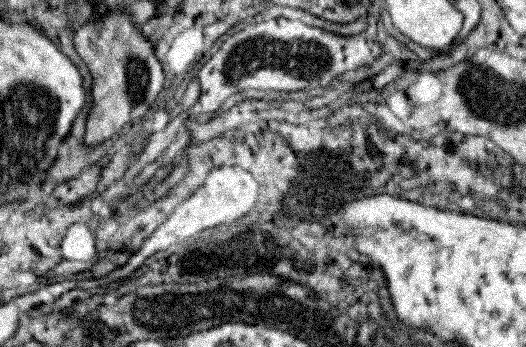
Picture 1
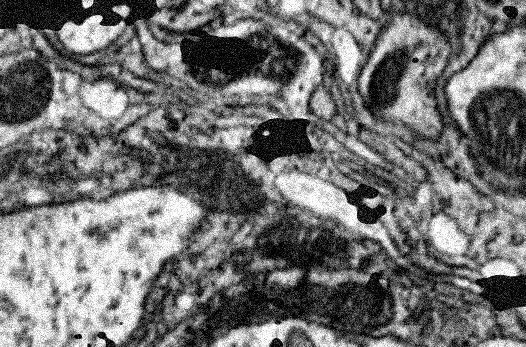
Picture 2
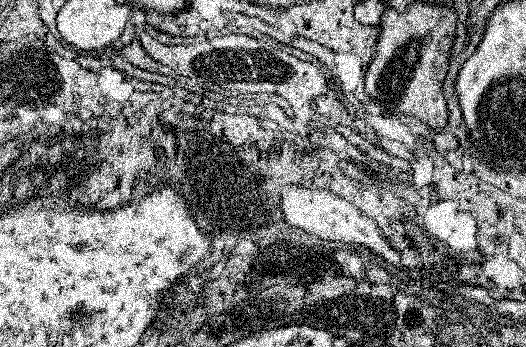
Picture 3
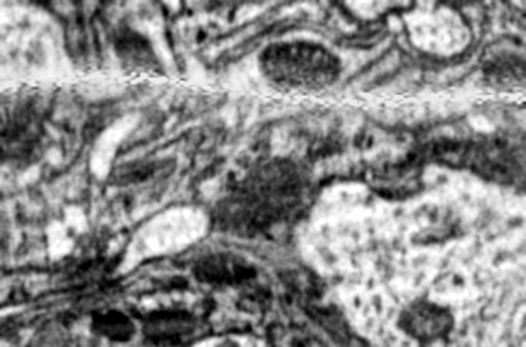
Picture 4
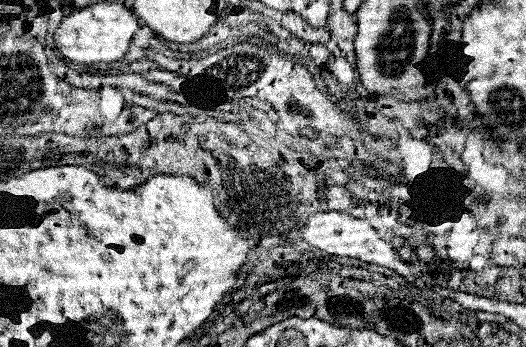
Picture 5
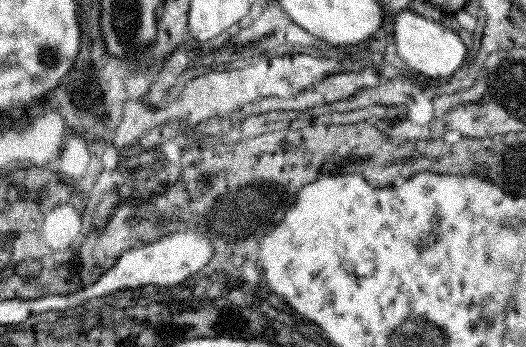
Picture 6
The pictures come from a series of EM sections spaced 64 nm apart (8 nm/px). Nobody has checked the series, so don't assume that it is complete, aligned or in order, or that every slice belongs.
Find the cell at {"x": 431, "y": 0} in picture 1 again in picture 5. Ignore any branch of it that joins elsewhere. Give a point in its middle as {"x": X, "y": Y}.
{"x": 97, "y": 35}

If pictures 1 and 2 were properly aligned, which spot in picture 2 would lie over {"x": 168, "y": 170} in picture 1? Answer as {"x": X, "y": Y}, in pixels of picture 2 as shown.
{"x": 355, "y": 169}

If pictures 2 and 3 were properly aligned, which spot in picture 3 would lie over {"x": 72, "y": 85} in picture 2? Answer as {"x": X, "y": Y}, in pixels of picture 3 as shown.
{"x": 82, "y": 72}

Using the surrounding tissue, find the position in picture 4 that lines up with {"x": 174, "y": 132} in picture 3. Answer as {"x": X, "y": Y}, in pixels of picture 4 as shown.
{"x": 340, "y": 148}

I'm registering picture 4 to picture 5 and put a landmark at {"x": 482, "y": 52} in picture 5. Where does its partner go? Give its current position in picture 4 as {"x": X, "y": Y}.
{"x": 50, "y": 48}

